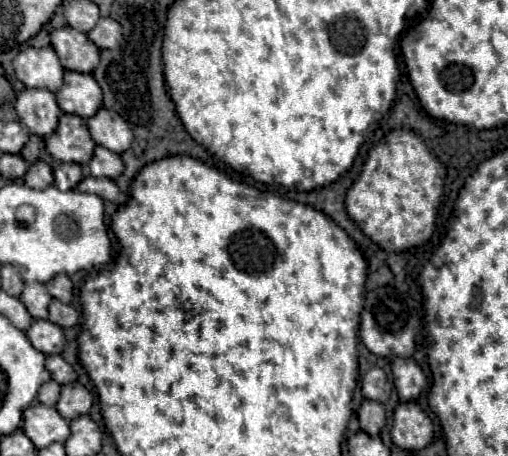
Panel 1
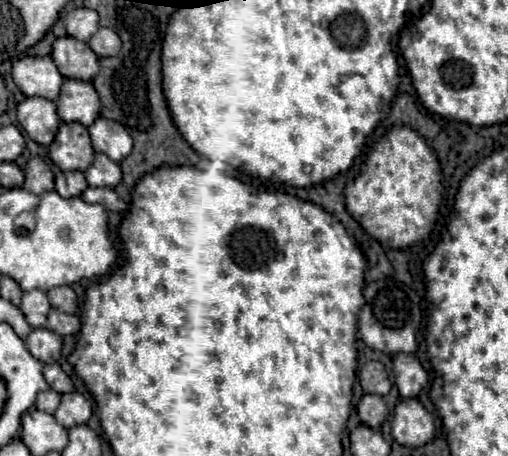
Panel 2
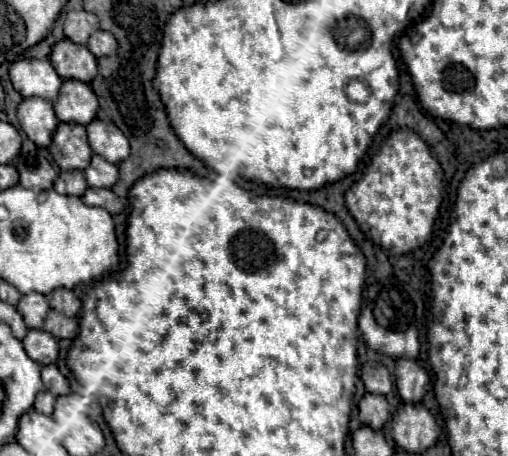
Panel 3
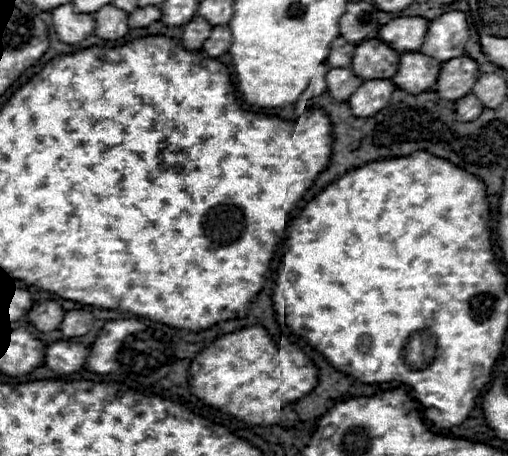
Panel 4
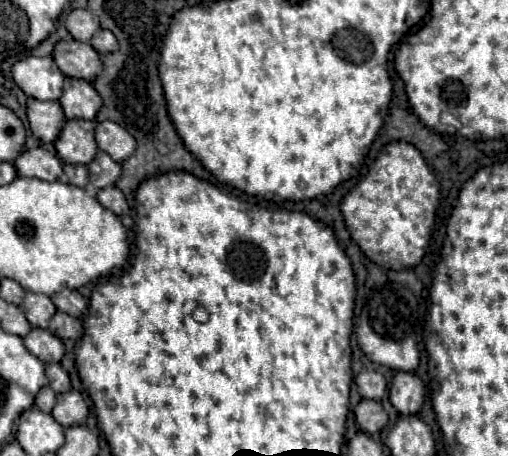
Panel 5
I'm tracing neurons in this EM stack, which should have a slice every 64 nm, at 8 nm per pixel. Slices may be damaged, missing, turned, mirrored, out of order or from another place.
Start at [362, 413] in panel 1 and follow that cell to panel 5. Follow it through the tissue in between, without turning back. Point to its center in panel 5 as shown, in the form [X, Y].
[371, 417]

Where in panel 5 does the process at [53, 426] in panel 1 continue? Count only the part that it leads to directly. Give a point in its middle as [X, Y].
[39, 434]

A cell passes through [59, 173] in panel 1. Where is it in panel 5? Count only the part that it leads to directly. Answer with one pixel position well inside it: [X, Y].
[73, 175]

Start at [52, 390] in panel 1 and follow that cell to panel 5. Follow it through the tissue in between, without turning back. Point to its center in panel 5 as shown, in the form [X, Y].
[46, 400]

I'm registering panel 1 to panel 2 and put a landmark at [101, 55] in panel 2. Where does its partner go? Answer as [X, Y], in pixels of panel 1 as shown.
[102, 49]

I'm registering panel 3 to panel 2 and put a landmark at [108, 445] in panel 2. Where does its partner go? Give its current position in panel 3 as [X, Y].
[112, 433]

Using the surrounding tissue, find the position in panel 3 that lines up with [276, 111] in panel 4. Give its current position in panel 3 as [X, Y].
[123, 234]

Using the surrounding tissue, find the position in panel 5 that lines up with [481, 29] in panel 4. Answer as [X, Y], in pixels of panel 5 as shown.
[24, 42]

